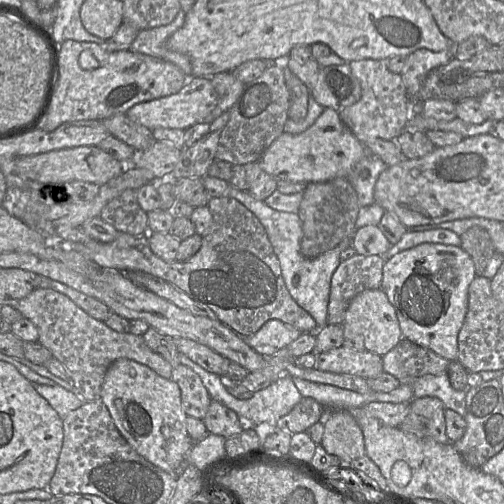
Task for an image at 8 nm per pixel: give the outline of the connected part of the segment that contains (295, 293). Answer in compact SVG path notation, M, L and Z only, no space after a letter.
M229 185L229 196L246 206L259 219L277 255L282 276L292 298L315 319L318 327L327 324L328 303L332 275L341 263L341 252L352 245L351 238L345 238L337 247L314 259L305 258L300 249L302 238L301 221L297 213L283 212L269 207L264 201L255 199L248 191Z

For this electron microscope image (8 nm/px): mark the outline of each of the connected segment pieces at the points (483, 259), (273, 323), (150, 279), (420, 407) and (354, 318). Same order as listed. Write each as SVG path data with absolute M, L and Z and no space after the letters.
M474 226L459 237L461 248L470 255L474 262L476 276L482 276L495 253L489 233L484 228Z
M277 319L268 320L253 335L244 337L248 346L263 356L275 354L302 334L290 324Z
M143 271L121 272L123 272L137 286L157 294L183 310L196 316L207 317L212 320L217 319L215 313L206 305L196 302L184 291L161 278Z
M414 398L410 410L399 428L419 438L428 438L435 442L451 443L446 434L445 406L439 398Z
M382 289L365 290L353 298L346 310L342 326L363 336L365 349L379 356L384 356L402 339L406 339L402 335L395 308Z

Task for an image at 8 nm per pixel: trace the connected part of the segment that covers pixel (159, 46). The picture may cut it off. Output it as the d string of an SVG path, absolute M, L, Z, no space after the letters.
M181 9L170 24L139 31L130 50L171 62L178 66L188 78L192 77L190 59L166 46L171 35L183 26L185 16L185 12Z

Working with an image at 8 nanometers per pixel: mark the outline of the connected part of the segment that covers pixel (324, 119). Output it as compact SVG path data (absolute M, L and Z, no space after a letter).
M324 108L314 124L304 132L295 135L283 132L257 162L277 181L316 183L346 178L365 155L365 145L344 124L339 112L332 108Z

